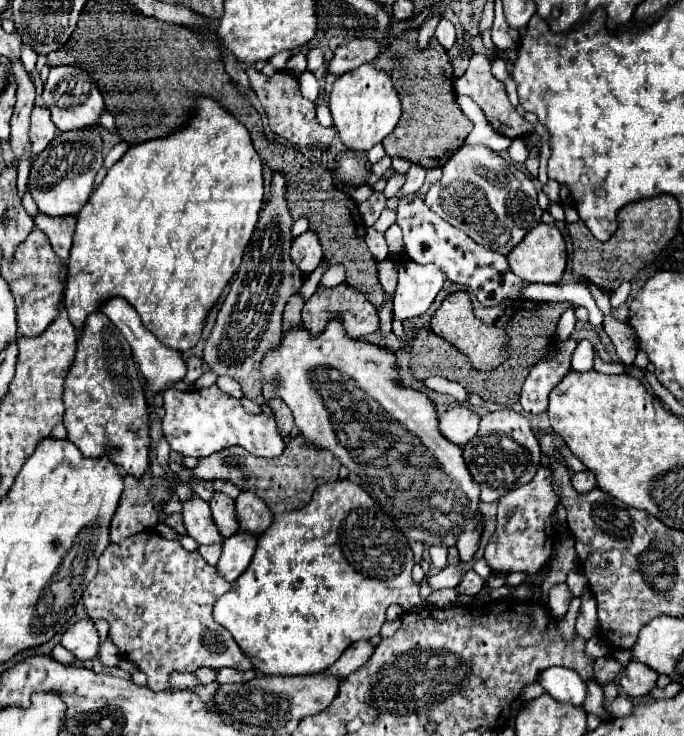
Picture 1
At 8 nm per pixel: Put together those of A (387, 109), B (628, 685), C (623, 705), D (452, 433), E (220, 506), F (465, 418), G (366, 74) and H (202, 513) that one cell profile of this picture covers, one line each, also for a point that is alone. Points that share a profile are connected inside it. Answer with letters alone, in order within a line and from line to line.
A G
B
C
D F
E
H

